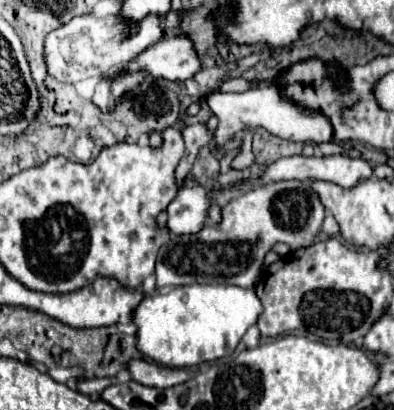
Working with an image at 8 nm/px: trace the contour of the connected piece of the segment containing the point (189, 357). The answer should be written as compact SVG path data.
M192 283L144 295L132 313L132 321L138 327L136 347L142 355L166 367L192 367L230 357L260 313L262 303L252 287Z

